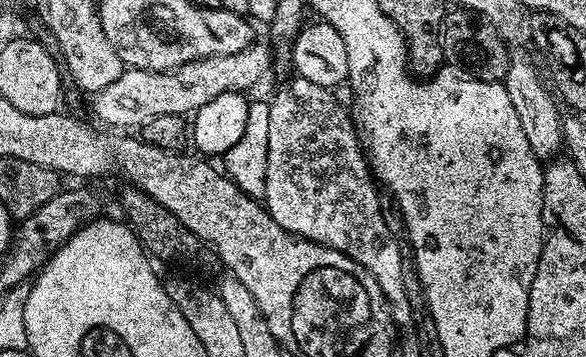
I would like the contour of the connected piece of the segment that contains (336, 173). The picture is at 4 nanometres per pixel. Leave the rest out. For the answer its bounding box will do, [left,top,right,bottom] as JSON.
[263,77,413,328]

